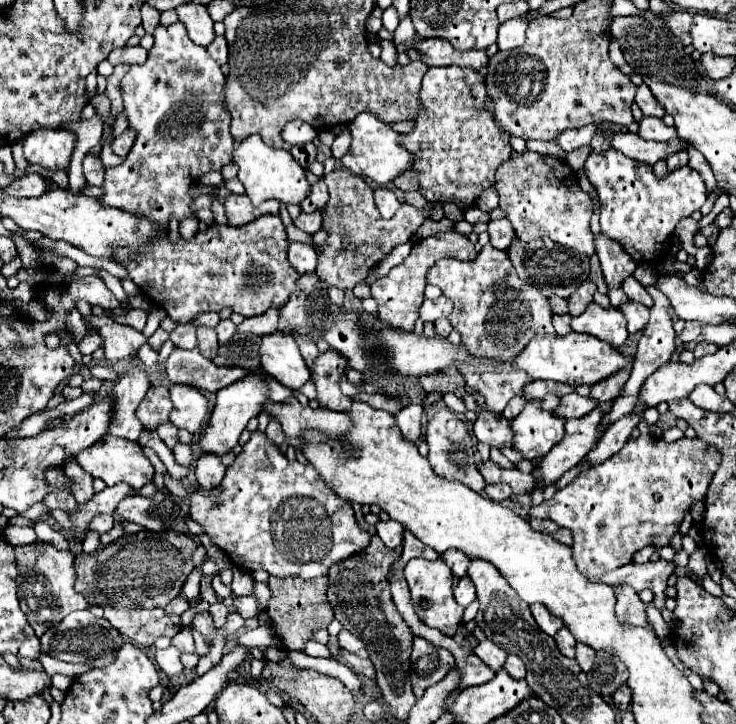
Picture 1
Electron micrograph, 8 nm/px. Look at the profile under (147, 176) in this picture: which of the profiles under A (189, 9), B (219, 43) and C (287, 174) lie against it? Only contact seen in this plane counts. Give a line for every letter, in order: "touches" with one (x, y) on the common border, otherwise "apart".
A: touches (189, 37)
B: touches (211, 57)
C: touches (232, 152)

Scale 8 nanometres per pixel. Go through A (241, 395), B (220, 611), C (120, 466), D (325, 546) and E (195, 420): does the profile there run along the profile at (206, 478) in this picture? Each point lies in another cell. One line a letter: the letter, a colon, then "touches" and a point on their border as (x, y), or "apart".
A: touches (211, 454)
B: apart
C: apart
D: touches (223, 476)
E: apart

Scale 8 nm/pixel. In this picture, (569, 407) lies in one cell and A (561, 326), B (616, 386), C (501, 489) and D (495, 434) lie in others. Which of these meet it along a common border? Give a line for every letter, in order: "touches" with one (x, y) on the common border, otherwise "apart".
A: apart
B: touches (593, 399)
C: apart
D: apart

